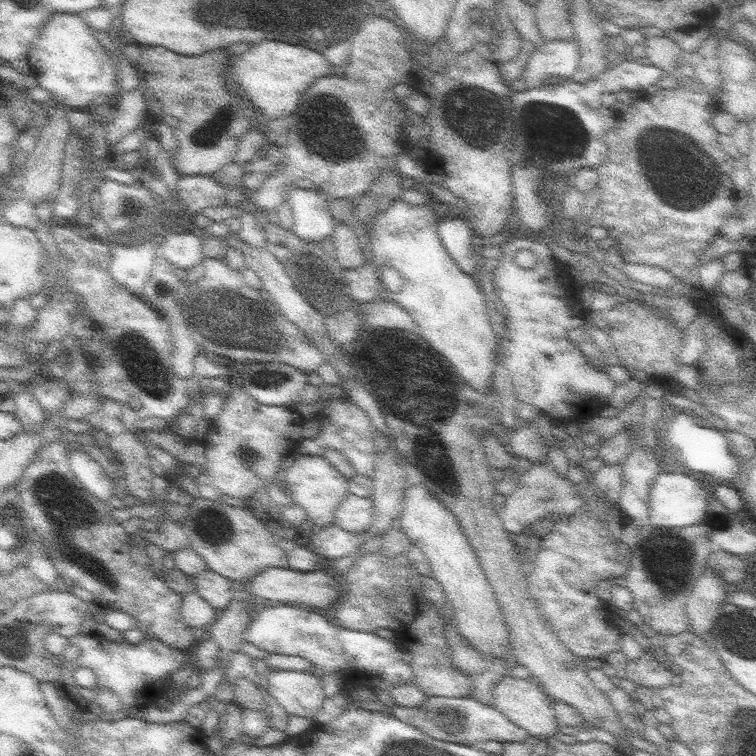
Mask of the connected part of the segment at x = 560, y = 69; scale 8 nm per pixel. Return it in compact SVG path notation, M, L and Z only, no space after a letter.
M573 36L571 40L557 40L557 42L545 42L543 46L535 48L527 60L525 74L521 80L525 80L527 90L541 88L545 78L559 76L563 80L569 80L579 64L579 42Z

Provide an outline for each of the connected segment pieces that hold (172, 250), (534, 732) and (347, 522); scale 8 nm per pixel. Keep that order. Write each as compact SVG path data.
M177 230L177 232L167 232L163 238L163 254L165 258L177 266L181 274L189 272L193 266L201 264L205 254L203 254L203 240L197 238L195 234L189 234L187 230Z
M505 676L501 678L495 686L493 686L493 704L495 710L499 710L507 720L515 722L517 726L521 726L523 730L527 730L533 738L537 738L539 742L549 740L551 736L561 736L561 732L557 730L557 718L555 718L555 710L553 710L553 700L543 692L543 688L539 686L539 682L535 678L513 678L513 676Z
M349 494L335 510L331 520L333 526L339 526L351 534L365 534L373 522L373 502L371 498L359 498Z

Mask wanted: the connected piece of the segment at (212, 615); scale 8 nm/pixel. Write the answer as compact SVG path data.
M189 592L181 596L181 616L185 626L189 626L191 630L209 632L219 612L209 602L205 602L197 592Z

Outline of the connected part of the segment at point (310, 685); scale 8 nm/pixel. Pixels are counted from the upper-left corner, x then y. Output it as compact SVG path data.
M271 672L267 676L271 698L289 716L315 716L323 706L323 684L317 672Z

